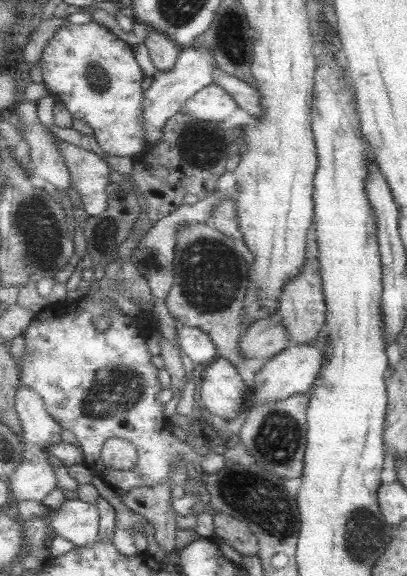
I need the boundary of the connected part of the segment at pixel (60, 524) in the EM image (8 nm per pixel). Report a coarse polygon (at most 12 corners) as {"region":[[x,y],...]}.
{"region":[[79,499],[53,511],[49,525],[75,547],[101,539],[99,505]]}

